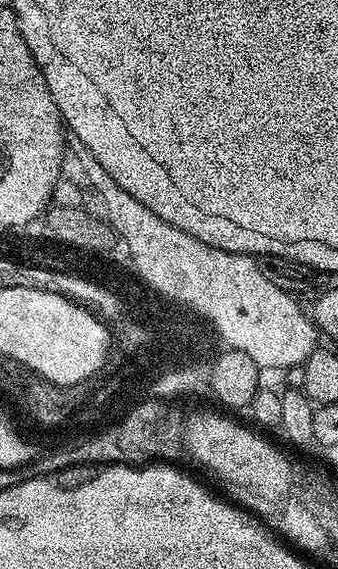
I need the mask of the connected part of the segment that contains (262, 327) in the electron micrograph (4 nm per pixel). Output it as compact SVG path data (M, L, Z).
M69 137L66 146L71 157L72 154L76 157L85 180L100 193L103 217L113 229L124 230L131 255L140 262L140 270L144 270L144 278L148 278L152 286L160 286L160 290L168 290L168 294L176 294L176 298L200 306L200 310L220 326L224 338L236 342L261 371L287 372L292 366L304 365L310 352L318 348L316 323L293 295L262 276L259 261L251 253L231 254L210 248L210 244L202 244L202 240L194 240L194 236L166 224L166 220L154 216L146 204L138 204L126 188L118 188L110 172L94 160L82 140Z

